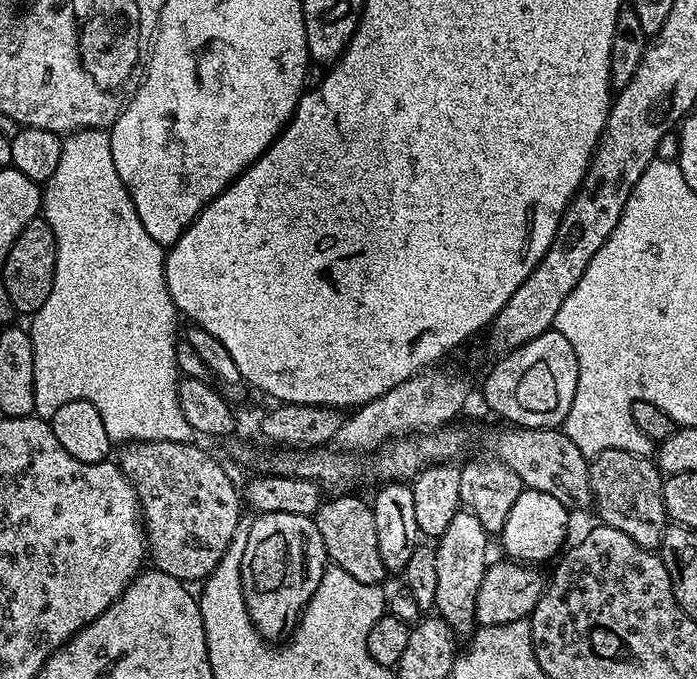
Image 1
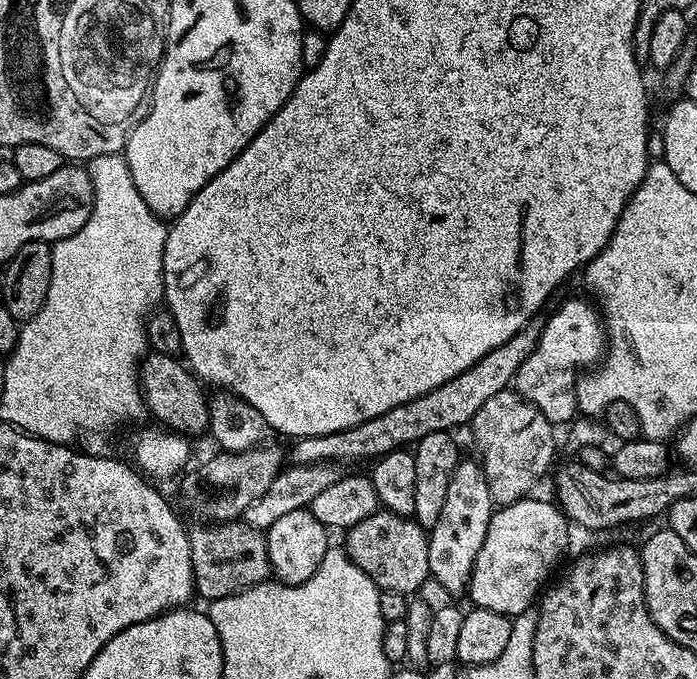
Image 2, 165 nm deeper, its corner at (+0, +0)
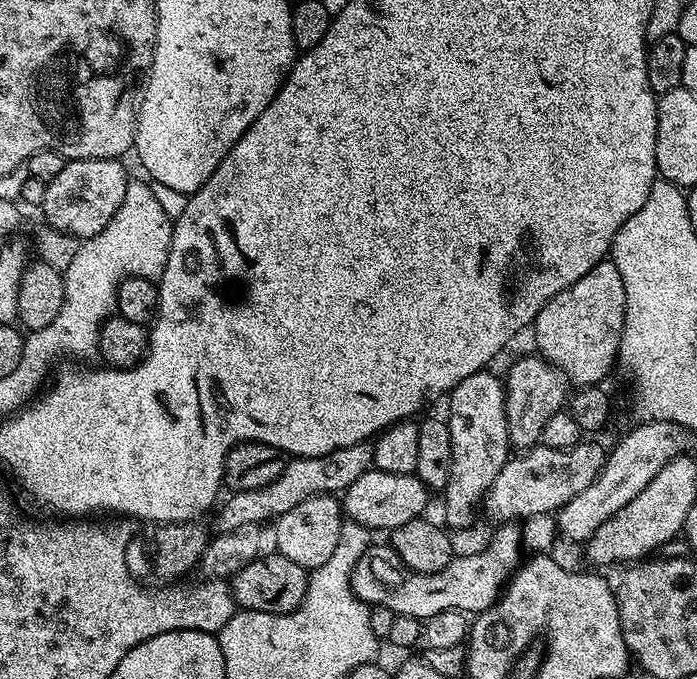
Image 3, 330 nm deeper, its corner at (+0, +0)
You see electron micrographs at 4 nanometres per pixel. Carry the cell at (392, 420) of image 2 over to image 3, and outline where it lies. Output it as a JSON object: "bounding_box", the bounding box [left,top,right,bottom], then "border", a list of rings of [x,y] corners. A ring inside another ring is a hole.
{"bounding_box":[216,442,372,532],"border":[[[368,442],[342,446],[338,450],[330,450],[330,454],[321,456],[298,456],[289,459],[282,474],[278,474],[274,482],[258,486],[256,490],[232,492],[229,500],[224,505],[219,505],[221,508],[216,516],[217,529],[220,532],[233,532],[239,528],[258,526],[268,519],[271,521],[273,518],[279,518],[286,514],[286,510],[294,510],[298,502],[311,496],[343,494],[358,477],[366,474],[372,467],[372,444]]]}

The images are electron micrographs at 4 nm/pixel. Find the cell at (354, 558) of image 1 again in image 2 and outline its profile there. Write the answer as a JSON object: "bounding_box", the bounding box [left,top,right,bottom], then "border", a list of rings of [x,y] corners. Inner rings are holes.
{"bounding_box":[342,510,430,597],"border":[[[377,510],[370,518],[347,529],[348,536],[342,547],[348,557],[360,567],[381,592],[398,590],[398,594],[411,597],[430,580],[429,533],[410,516],[399,516],[387,510]]]}

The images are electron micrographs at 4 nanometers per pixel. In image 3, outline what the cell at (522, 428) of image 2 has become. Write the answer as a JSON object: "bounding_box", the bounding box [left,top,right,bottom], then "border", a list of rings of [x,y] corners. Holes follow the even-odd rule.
{"bounding_box":[504,354,566,450],"border":[[[531,354],[532,356],[524,356],[521,360],[516,360],[508,368],[508,376],[504,380],[504,393],[506,394],[506,426],[508,427],[508,442],[513,449],[527,450],[533,446],[540,444],[540,435],[546,426],[546,422],[550,422],[550,418],[554,418],[556,412],[561,411],[566,404],[566,392],[564,396],[564,388],[566,389],[566,381],[543,356],[539,354]]]}

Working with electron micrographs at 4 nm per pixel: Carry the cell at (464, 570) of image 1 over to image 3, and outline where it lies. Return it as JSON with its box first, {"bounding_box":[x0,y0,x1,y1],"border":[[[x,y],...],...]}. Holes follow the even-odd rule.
{"bounding_box":[442,370,510,529],"border":[[[492,370],[475,372],[470,378],[462,378],[462,382],[452,388],[447,400],[452,461],[450,478],[442,489],[443,523],[449,529],[464,528],[475,518],[476,512],[478,516],[478,509],[494,478],[498,478],[502,466],[510,459],[504,380],[496,377]]]}

